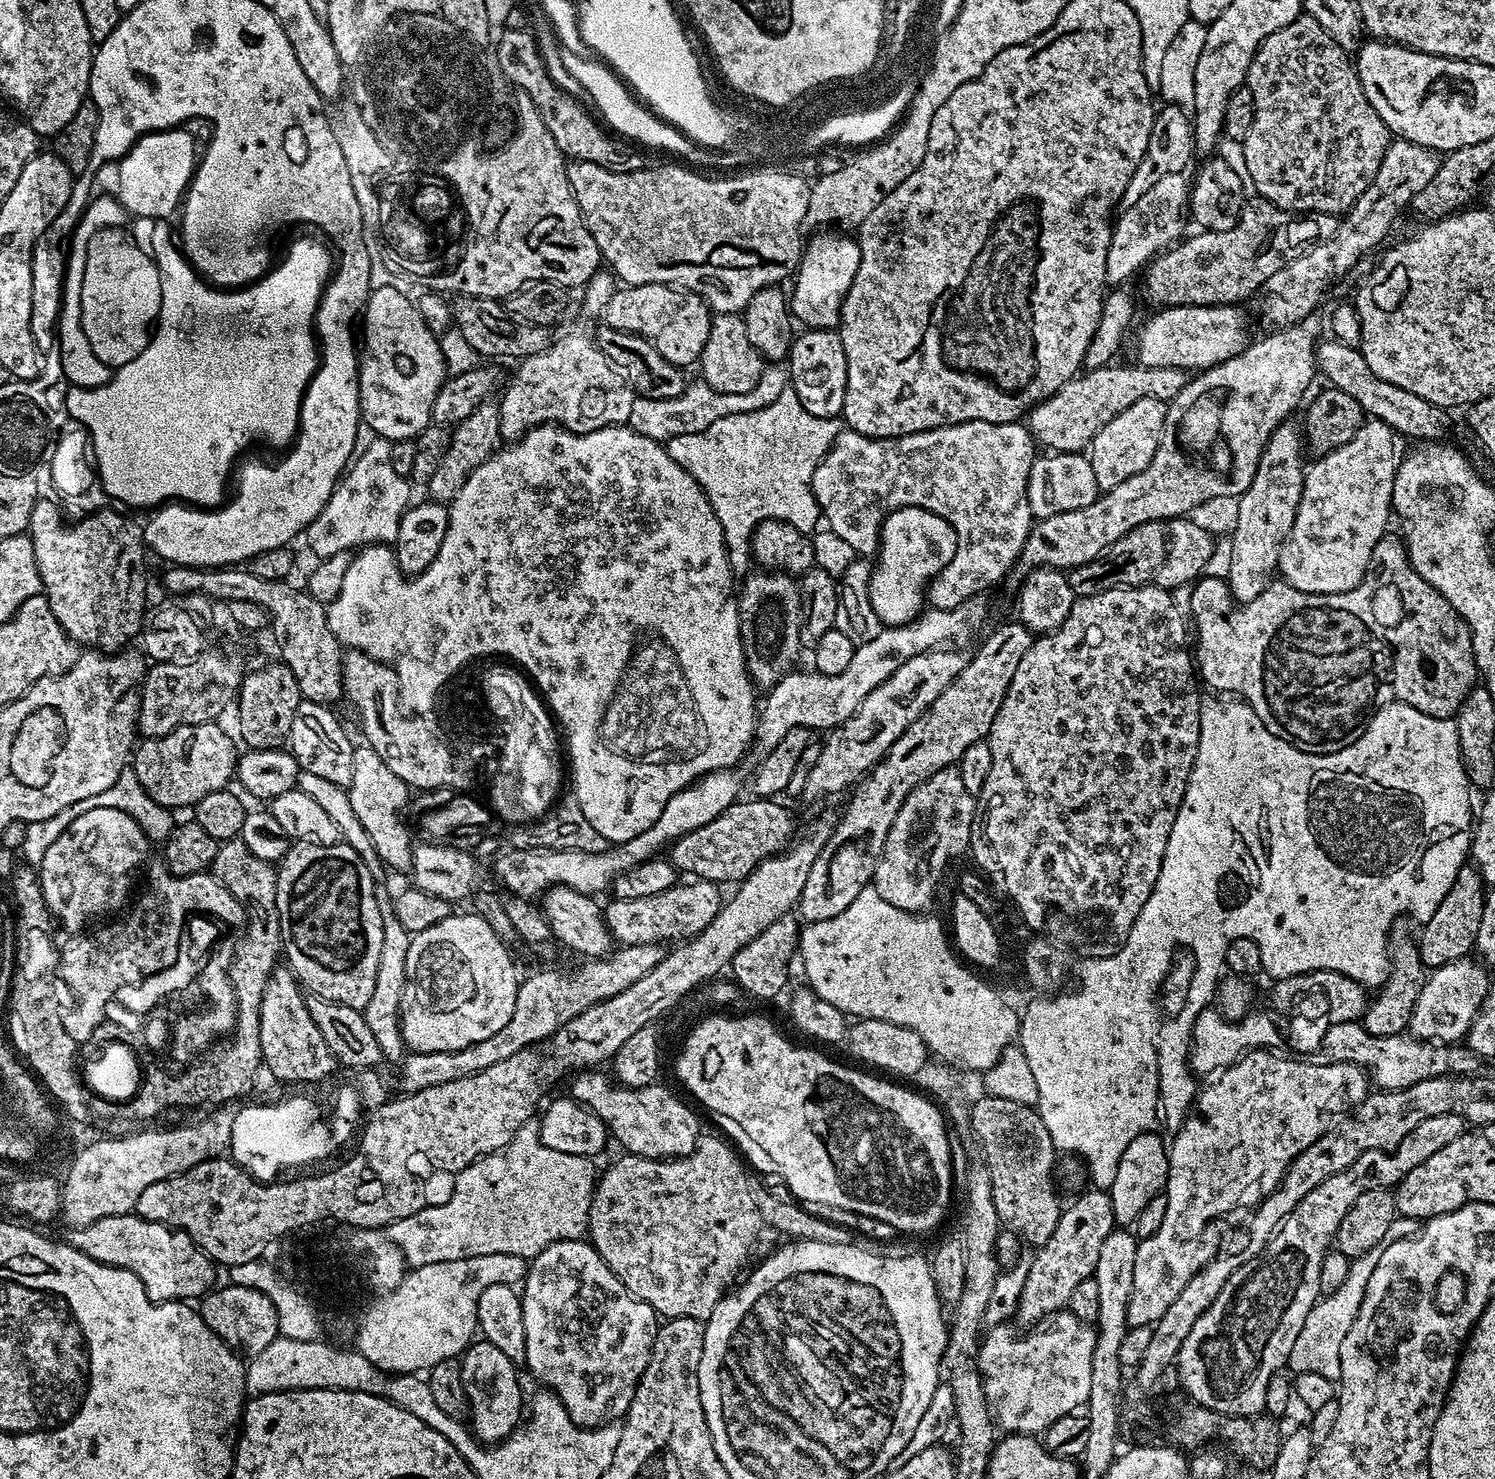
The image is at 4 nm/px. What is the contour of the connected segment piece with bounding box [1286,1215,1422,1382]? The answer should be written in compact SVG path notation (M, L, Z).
M1397 1215L1394 1222L1390 1222L1385 1231L1385 1237L1373 1249L1365 1254L1355 1257L1349 1266L1346 1278L1336 1292L1328 1297L1317 1301L1315 1306L1307 1314L1306 1322L1295 1339L1294 1346L1288 1355L1287 1369L1295 1375L1300 1373L1319 1374L1331 1382L1338 1382L1341 1378L1341 1350L1342 1342L1346 1334L1354 1324L1358 1310L1361 1309L1362 1298L1365 1297L1366 1286L1369 1285L1370 1277L1378 1266L1379 1259L1385 1253L1386 1247L1396 1241L1405 1240L1406 1237L1416 1236L1420 1232L1422 1222L1409 1216Z

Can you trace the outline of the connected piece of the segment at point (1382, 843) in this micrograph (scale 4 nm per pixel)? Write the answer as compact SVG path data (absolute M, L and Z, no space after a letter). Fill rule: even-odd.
M1212 694L1201 699L1198 750L1192 763L1184 801L1178 810L1178 818L1174 818L1170 842L1166 842L1166 854L1162 858L1158 882L1146 906L1142 906L1140 911L1144 916L1168 916L1168 920L1172 920L1172 924L1164 924L1164 932L1156 932L1160 940L1168 940L1168 936L1176 940L1176 936L1180 936L1180 940L1188 940L1188 951L1193 957L1220 958L1230 941L1241 936L1250 938L1258 946L1261 969L1265 973L1268 971L1272 978L1304 976L1312 971L1337 971L1365 986L1372 984L1374 988L1387 980L1392 923L1407 912L1413 912L1419 918L1434 914L1434 910L1438 910L1438 902L1446 898L1446 890L1454 886L1458 870L1465 867L1474 831L1473 793L1460 757L1456 721L1452 718L1434 718L1422 710L1414 710L1414 706L1409 704L1393 702L1375 709L1359 735L1337 748L1340 748L1337 752L1305 750L1290 740L1278 738L1263 725L1262 719L1243 699L1217 698Z

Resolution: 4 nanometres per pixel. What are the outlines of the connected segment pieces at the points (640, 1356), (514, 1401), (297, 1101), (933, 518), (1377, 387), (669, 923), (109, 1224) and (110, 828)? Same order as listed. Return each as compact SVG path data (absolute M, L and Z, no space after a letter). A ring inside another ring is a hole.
M587 1239L558 1240L547 1245L545 1249L533 1257L528 1266L528 1274L522 1281L520 1305L522 1306L522 1322L524 1323L522 1352L524 1348L524 1360L528 1363L533 1378L541 1380L544 1383L541 1385L547 1386L551 1391L555 1392L568 1405L573 1417L583 1427L595 1428L603 1425L607 1421L604 1419L611 1414L612 1408L616 1412L621 1412L621 1414L629 1411L634 1389L640 1383L640 1377L644 1374L644 1367L648 1364L648 1353L652 1347L652 1339L656 1336L658 1317L656 1311L648 1303L640 1300L630 1291L629 1285L621 1277L613 1274L608 1263L597 1254L595 1248Z
M475 1341L465 1349L460 1363L460 1378L466 1386L472 1422L473 1435L484 1444L497 1444L512 1435L521 1423L520 1380L511 1355L498 1347L493 1341Z
M355 1085L342 1086L336 1094L338 1106L330 1127L319 1104L308 1096L292 1096L274 1104L241 1105L231 1131L229 1151L233 1163L255 1180L267 1176L272 1182L284 1168L316 1162L332 1155L349 1140L362 1109L361 1091Z
M918 506L896 508L880 527L880 547L874 557L876 569L866 581L868 600L881 625L907 626L926 608L926 593L936 576L954 558L956 535L938 514Z
M1324 338L1316 346L1316 366L1321 377L1325 376L1327 383L1333 388L1342 390L1342 394L1350 394L1354 402L1364 411L1365 417L1381 420L1390 426L1401 437L1410 436L1420 442L1440 442L1447 436L1447 412L1441 405L1426 402L1416 394L1411 394L1401 387L1391 386L1382 382L1370 366L1366 366L1366 358L1359 347L1343 344L1335 338ZM1328 339L1328 340L1327 340ZM1404 435L1404 436L1403 436Z
M693 881L692 884L677 882L660 894L648 898L611 899L603 907L608 931L619 945L638 946L667 942L672 938L689 940L702 932L721 909L720 898L711 881Z
M135 1214L107 1216L85 1228L71 1229L67 1234L67 1243L82 1250L82 1254L133 1272L151 1300L192 1302L213 1291L217 1283L218 1268L212 1259L194 1243L190 1234L166 1224L150 1222Z
M88 806L84 810L65 826L64 833L45 850L38 863L40 889L47 911L60 919L68 934L87 929L88 920L103 912L125 907L132 871L145 863L144 855L150 847L148 837L130 814L99 806Z

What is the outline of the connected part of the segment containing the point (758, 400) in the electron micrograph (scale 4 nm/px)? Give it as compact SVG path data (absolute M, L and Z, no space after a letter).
M778 362L765 367L764 376L758 386L754 386L754 390L746 390L746 394L722 394L703 382L689 383L676 398L646 398L636 394L632 398L627 427L651 440L667 442L678 434L694 434L706 430L711 424L718 422L718 418L730 418L730 414L750 414L754 410L762 410L762 406L778 402L778 394L789 391L789 388L788 369Z

